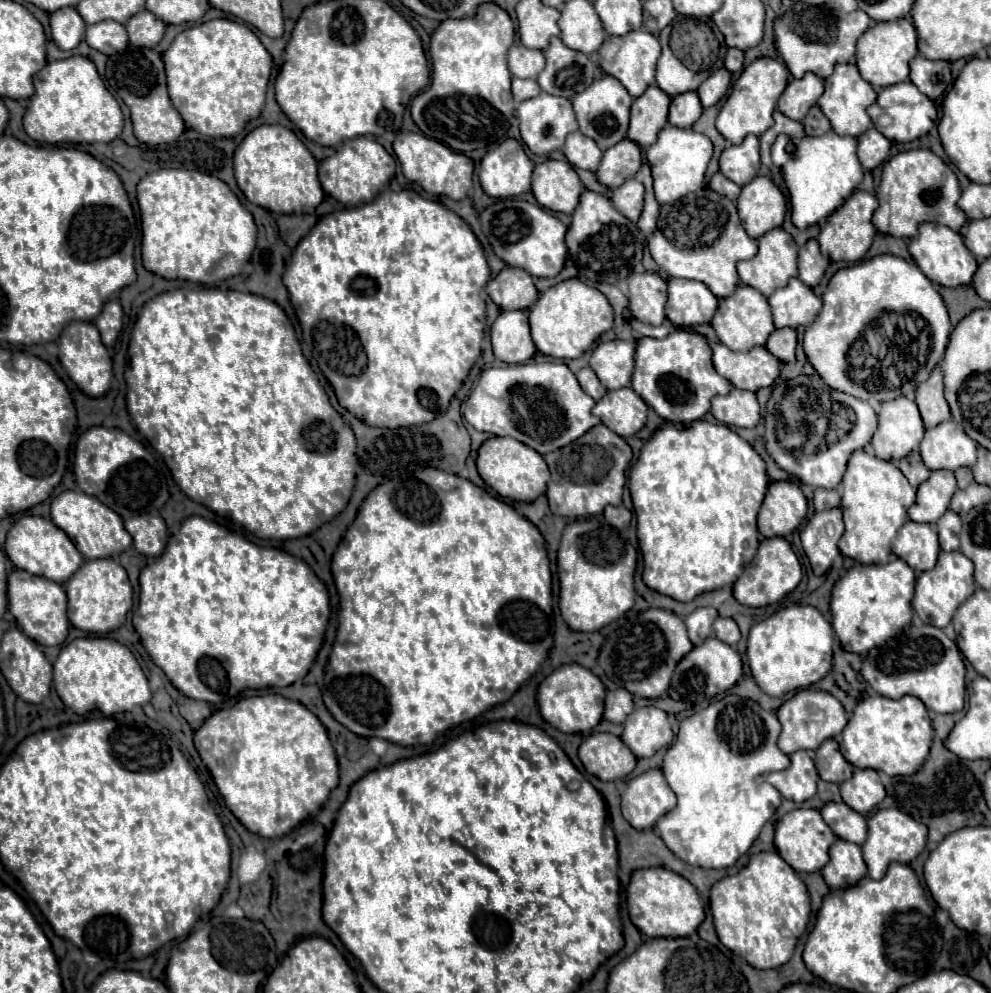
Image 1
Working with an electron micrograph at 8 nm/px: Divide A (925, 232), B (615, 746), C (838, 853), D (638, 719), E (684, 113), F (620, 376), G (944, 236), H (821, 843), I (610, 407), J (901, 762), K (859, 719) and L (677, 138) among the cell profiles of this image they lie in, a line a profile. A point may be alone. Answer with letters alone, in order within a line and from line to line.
A G
B
C
D
E
F
H
I
J K
L

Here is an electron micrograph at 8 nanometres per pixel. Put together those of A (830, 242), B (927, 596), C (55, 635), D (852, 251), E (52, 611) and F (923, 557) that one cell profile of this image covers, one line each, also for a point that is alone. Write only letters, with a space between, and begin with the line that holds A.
A D
B
C E
F

